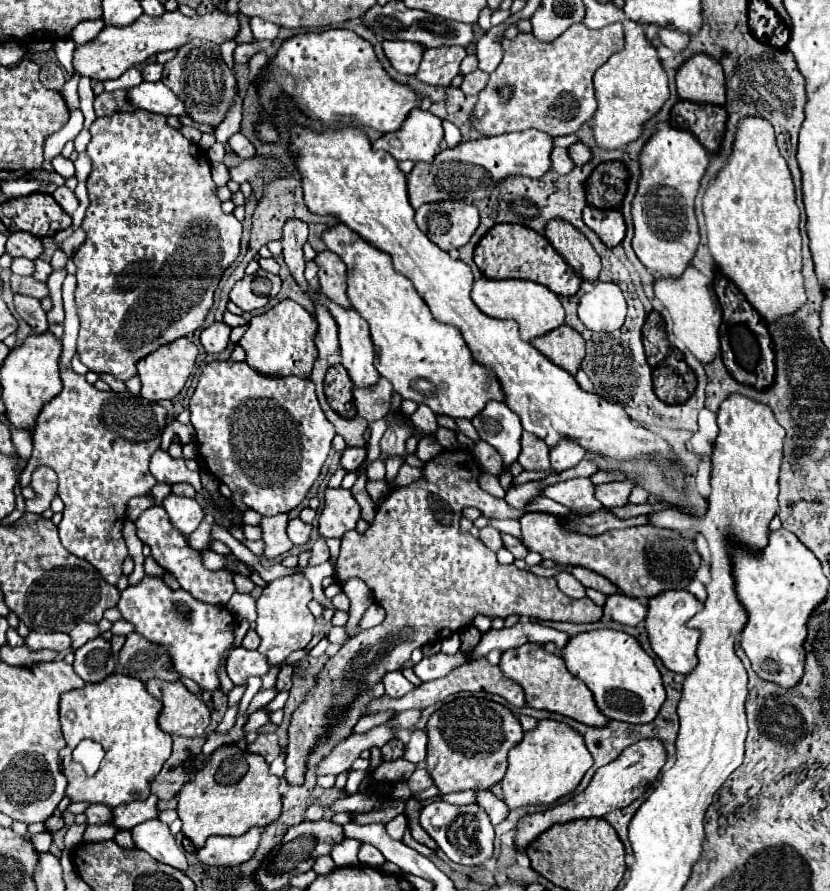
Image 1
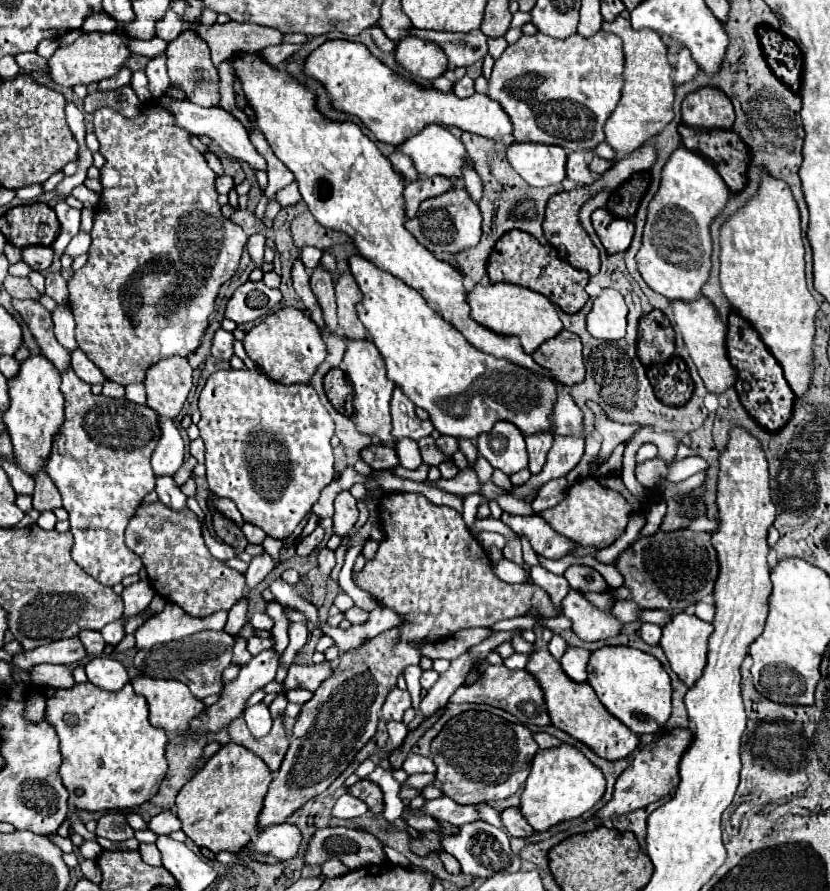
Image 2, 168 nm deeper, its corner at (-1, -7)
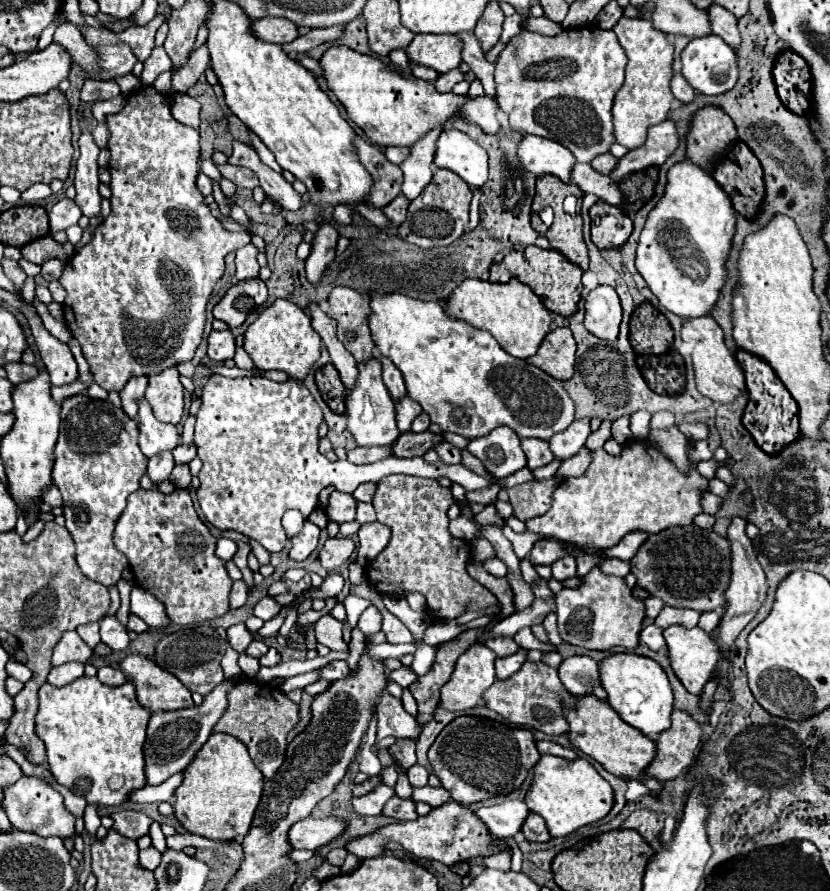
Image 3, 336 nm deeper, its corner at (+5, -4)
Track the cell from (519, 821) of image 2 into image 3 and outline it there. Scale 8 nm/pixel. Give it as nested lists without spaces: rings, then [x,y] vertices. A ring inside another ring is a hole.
[[[532,812],[522,824],[522,834],[526,836],[526,840],[532,840],[532,842],[548,842],[550,840],[544,818],[538,814],[532,814]]]

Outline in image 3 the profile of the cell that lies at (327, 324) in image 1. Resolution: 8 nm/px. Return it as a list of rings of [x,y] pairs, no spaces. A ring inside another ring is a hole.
[[[320,222],[320,230],[316,232],[316,238],[312,242],[312,252],[306,258],[306,278],[312,286],[318,286],[328,264],[334,260],[338,232],[332,228],[330,222]]]

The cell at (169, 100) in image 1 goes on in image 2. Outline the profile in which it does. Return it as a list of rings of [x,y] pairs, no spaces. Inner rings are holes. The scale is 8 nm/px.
[[[162,97],[162,107],[174,115],[176,125],[188,129],[192,135],[208,135],[210,139],[214,139],[222,147],[224,153],[248,163],[250,169],[254,169],[254,171],[266,171],[266,159],[250,143],[250,137],[248,137],[248,131],[244,129],[244,125],[238,119],[234,119],[230,113],[226,113],[222,107],[204,109],[204,107],[198,107],[190,101],[174,101],[168,97]]]

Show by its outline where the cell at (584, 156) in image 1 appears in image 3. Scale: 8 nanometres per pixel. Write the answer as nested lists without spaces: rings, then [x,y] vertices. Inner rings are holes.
[[[600,154],[600,156],[596,156],[596,158],[590,162],[590,166],[592,166],[596,172],[610,174],[612,168],[616,166],[616,162],[618,162],[618,160],[616,160],[612,154]]]

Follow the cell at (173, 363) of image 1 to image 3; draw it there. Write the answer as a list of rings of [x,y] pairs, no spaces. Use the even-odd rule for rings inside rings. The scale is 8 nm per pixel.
[[[176,366],[166,368],[164,372],[148,378],[146,400],[160,422],[170,422],[170,424],[180,422],[184,412],[182,394],[184,388],[180,384],[180,372],[176,370]]]

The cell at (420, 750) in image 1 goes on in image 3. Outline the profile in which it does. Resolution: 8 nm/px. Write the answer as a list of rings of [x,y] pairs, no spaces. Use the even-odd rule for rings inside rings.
[[[414,764],[408,768],[408,778],[410,778],[410,784],[412,786],[426,786],[428,782],[428,772],[424,766],[420,764]]]

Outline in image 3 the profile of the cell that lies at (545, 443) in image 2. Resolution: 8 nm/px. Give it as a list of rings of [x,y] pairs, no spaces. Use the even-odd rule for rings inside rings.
[[[522,438],[522,450],[528,458],[528,468],[536,470],[540,466],[546,466],[548,462],[554,460],[548,442],[546,440],[538,440],[538,438]]]

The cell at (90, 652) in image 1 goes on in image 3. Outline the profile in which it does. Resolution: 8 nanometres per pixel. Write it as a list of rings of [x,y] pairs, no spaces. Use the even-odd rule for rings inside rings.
[[[112,666],[98,668],[98,678],[102,680],[102,684],[108,684],[108,686],[122,686],[126,682],[124,674]]]

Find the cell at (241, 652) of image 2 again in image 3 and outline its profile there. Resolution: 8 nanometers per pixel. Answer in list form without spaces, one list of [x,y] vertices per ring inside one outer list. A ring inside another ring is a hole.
[[[236,624],[236,626],[228,628],[228,642],[230,642],[232,650],[242,654],[248,648],[248,644],[252,642],[252,634],[248,632],[248,628],[244,624]]]

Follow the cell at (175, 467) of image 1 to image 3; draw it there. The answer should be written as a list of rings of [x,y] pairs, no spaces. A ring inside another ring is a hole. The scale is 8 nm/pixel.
[[[142,398],[138,408],[138,428],[140,428],[140,450],[144,456],[152,458],[162,452],[170,452],[178,446],[178,430],[172,424],[164,424],[154,418],[150,404]]]

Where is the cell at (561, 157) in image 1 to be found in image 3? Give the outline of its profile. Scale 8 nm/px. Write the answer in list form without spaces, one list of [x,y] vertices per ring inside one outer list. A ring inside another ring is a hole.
[[[576,162],[572,168],[572,174],[570,174],[570,182],[580,186],[584,192],[596,194],[600,200],[604,200],[612,206],[618,206],[622,202],[622,196],[620,196],[616,182],[612,182],[610,176],[598,174],[590,164]]]

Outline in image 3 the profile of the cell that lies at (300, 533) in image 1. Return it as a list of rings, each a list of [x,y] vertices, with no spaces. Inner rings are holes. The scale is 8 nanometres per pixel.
[[[304,522],[304,530],[302,534],[292,538],[292,548],[290,548],[290,558],[296,562],[306,560],[312,550],[318,546],[318,536],[320,536],[320,528],[314,526],[312,522]]]

